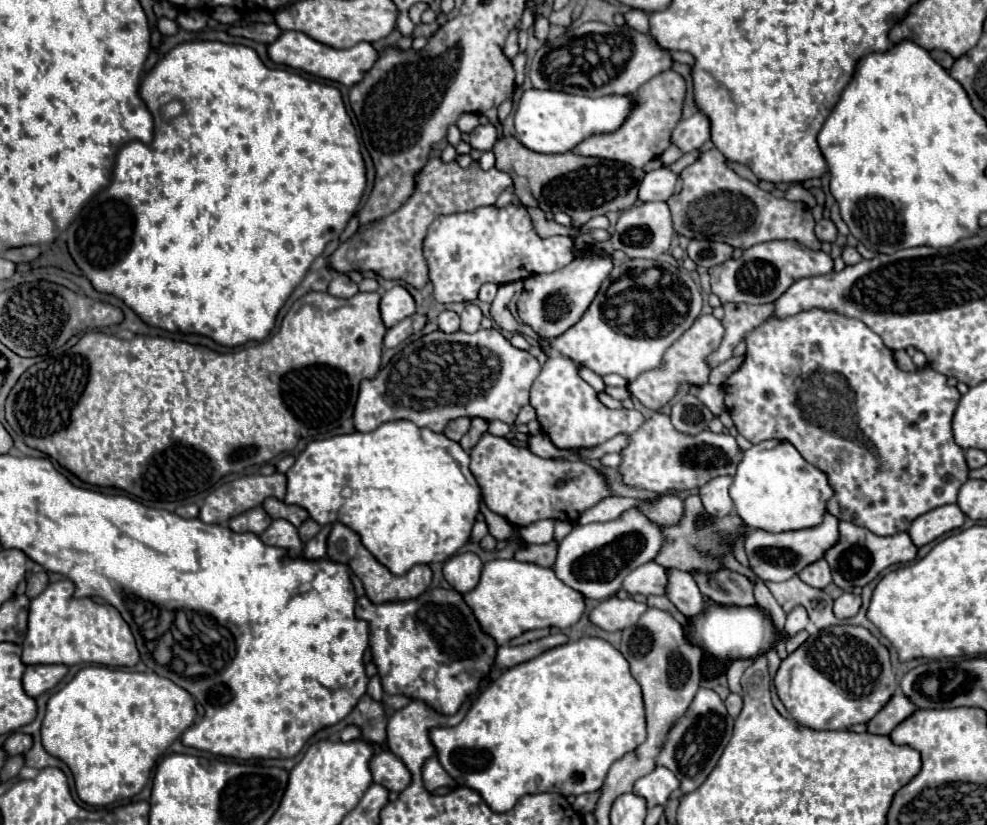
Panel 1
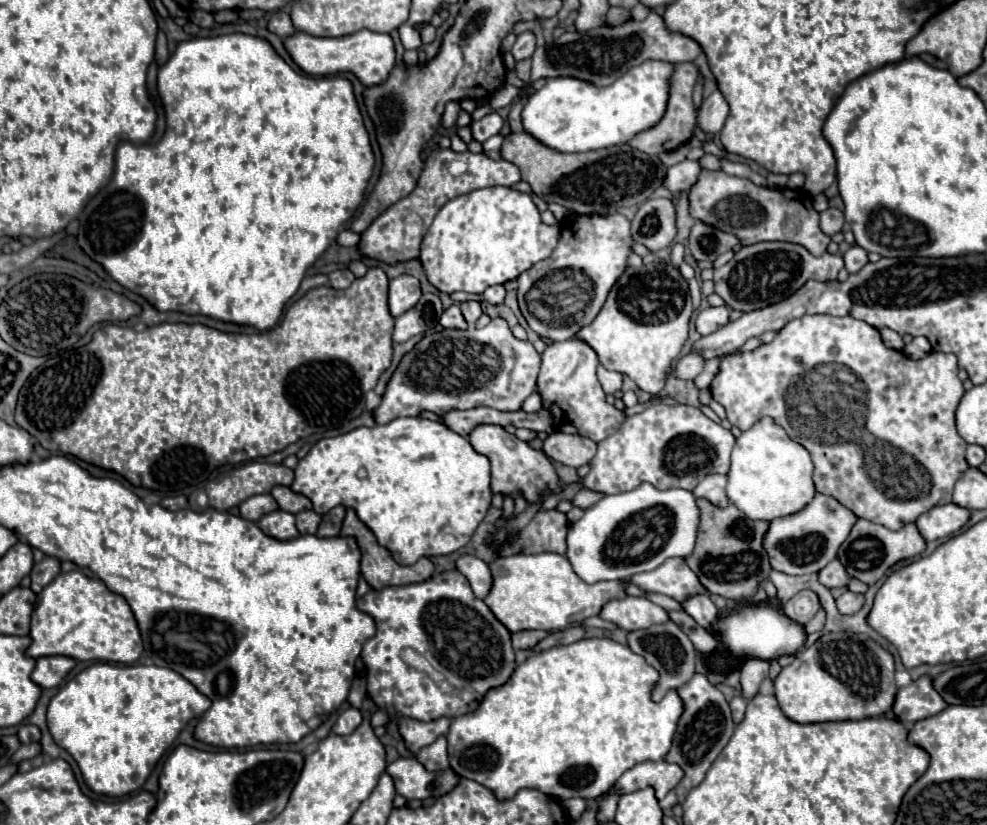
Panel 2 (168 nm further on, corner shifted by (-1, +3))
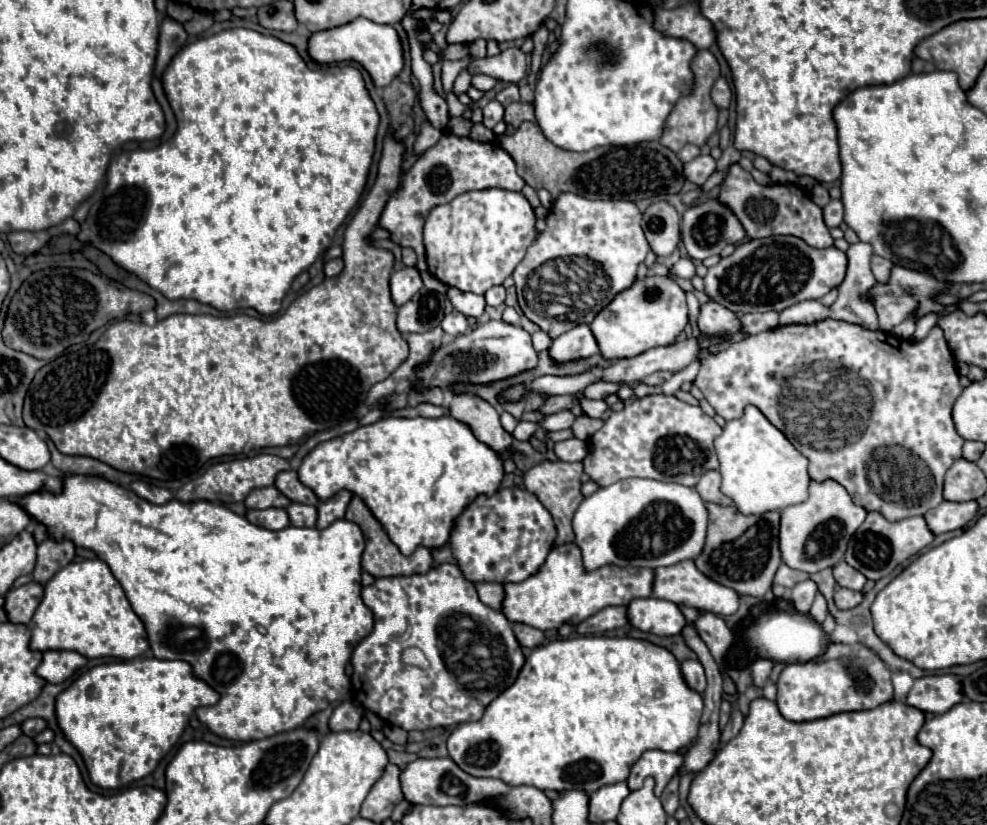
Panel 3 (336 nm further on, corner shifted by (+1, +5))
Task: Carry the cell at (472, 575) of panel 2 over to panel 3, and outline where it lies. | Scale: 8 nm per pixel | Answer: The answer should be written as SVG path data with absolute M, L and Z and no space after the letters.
M476 582L474 584L478 590L478 596L482 602L494 610L500 610L500 602L504 598L504 588L498 582Z

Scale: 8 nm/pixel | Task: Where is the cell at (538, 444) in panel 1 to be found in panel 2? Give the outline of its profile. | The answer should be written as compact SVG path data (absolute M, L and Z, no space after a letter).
M554 432L544 440L544 454L560 464L580 468L588 464L596 452L596 442L578 434Z

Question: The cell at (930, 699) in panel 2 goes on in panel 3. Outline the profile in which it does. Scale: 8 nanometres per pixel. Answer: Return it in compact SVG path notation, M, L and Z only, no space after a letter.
M944 674L918 678L908 692L904 704L918 708L924 714L944 714L960 700L960 680L952 674Z

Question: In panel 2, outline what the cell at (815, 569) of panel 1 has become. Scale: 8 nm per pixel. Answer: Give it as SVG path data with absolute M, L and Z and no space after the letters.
M832 560L826 568L822 568L818 572L818 578L828 588L844 588L850 582L850 576L848 576L846 568L838 560Z

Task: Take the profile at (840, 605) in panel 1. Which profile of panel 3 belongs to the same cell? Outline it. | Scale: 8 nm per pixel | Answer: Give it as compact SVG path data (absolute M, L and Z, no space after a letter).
M838 588L834 594L834 602L840 610L850 610L862 602L862 592L848 590L848 588Z

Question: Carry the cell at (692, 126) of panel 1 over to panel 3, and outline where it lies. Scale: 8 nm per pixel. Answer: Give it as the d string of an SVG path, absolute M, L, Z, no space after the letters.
M718 78L716 80L716 84L712 86L712 102L720 108L720 110L724 110L724 108L728 108L730 106L730 100L732 100L732 92L730 92L730 86L728 86L728 82L724 80L724 78Z

